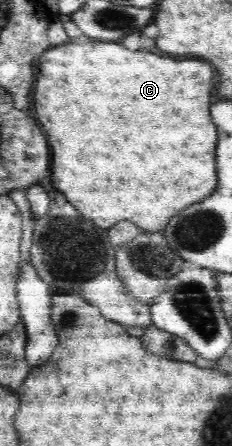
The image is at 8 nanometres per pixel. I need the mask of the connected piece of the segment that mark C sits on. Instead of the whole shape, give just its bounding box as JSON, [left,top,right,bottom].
[34,40,216,233]

